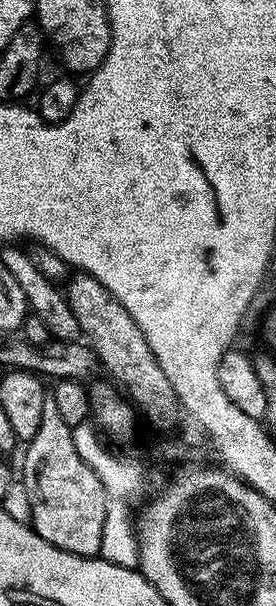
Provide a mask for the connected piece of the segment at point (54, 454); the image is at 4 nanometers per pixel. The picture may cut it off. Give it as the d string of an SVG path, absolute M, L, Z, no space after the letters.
M45 395L45 406L41 406L41 426L37 426L37 434L33 434L33 438L26 441L23 452L23 476L21 472L21 482L27 487L27 497L31 503L31 522L30 525L41 538L45 538L45 542L49 542L53 546L57 546L61 550L65 550L69 554L77 554L78 556L98 557L101 553L101 542L103 541L103 531L105 530L105 518L107 517L107 491L103 489L103 483L97 474L93 472L88 464L81 458L81 454L77 454L77 446L73 446L73 434L69 422L65 422L65 417L59 412L57 402L53 402L53 398Z

